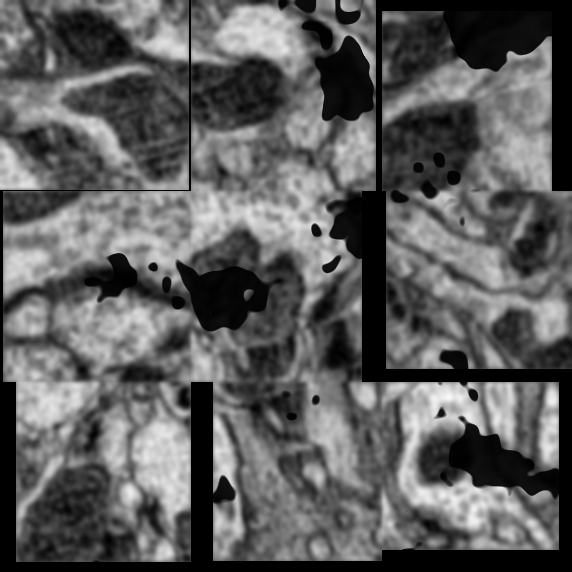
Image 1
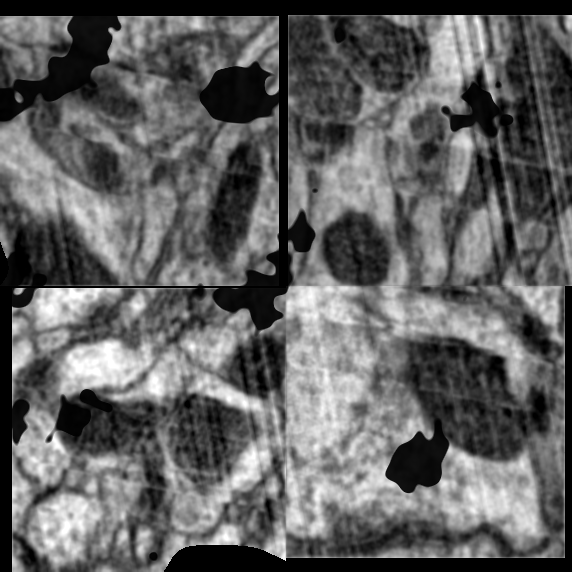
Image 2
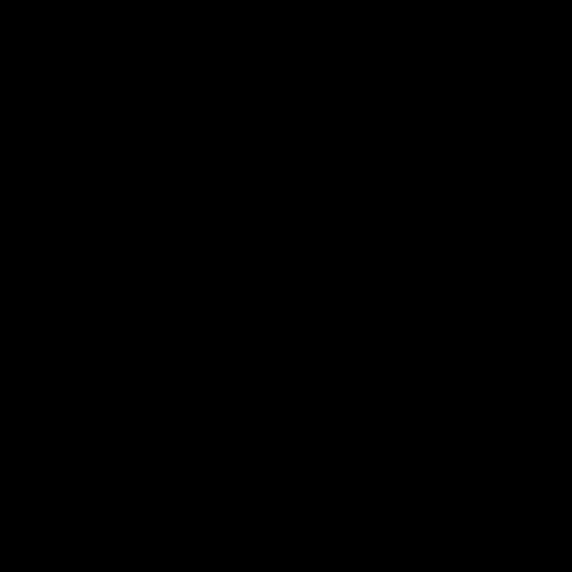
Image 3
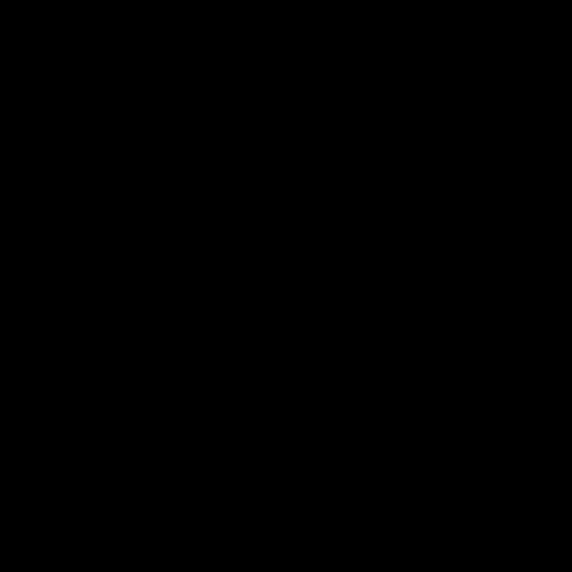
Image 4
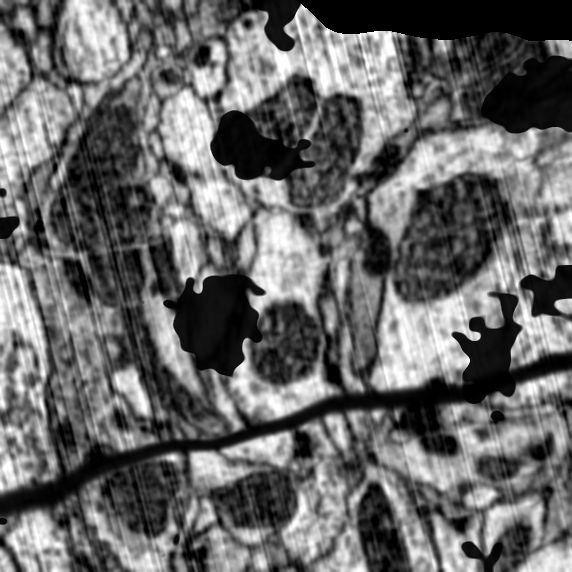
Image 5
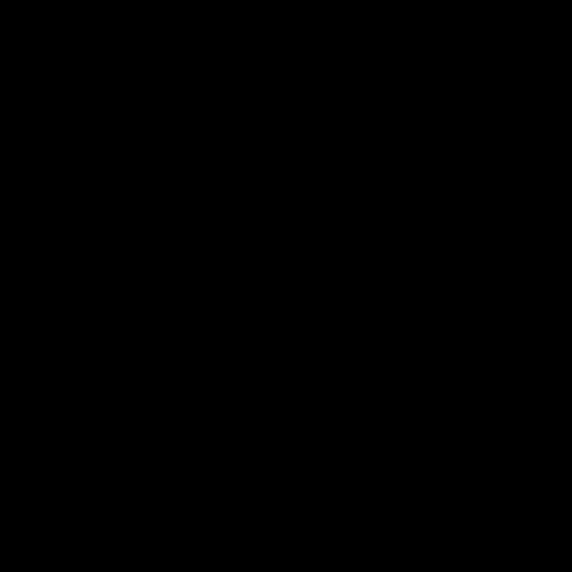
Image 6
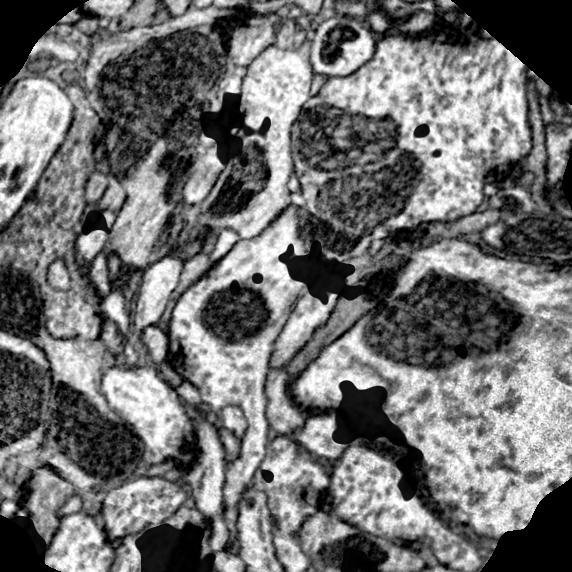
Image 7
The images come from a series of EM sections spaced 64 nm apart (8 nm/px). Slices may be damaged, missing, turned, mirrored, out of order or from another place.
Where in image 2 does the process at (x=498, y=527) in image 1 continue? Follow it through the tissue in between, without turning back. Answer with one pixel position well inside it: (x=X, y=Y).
(x=274, y=59)

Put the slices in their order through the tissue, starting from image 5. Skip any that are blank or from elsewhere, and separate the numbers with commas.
5, 2, 7, 1

